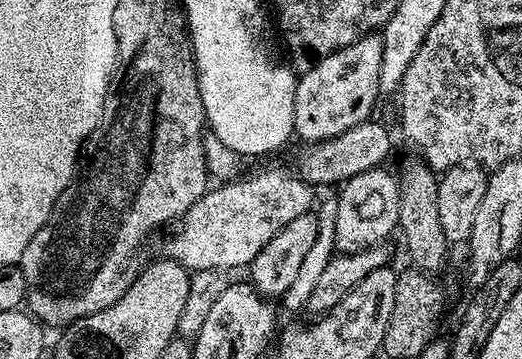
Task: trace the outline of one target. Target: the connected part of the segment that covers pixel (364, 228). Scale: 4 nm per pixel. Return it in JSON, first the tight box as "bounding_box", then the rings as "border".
{"bounding_box":[335,168,399,254],"border":[[[387,168],[366,170],[342,183],[337,194],[335,248],[341,254],[356,254],[370,246],[386,243],[399,224],[399,179]]]}

